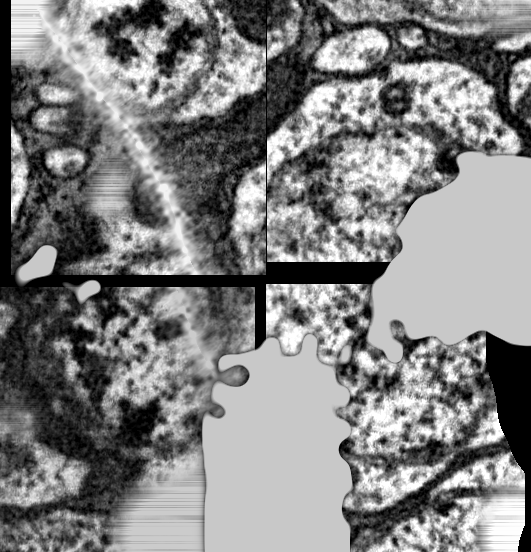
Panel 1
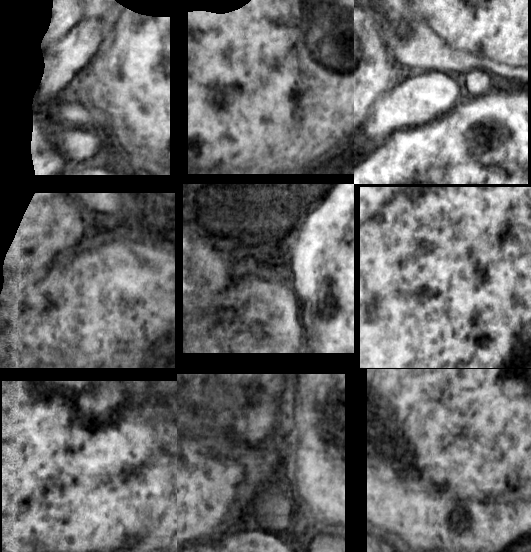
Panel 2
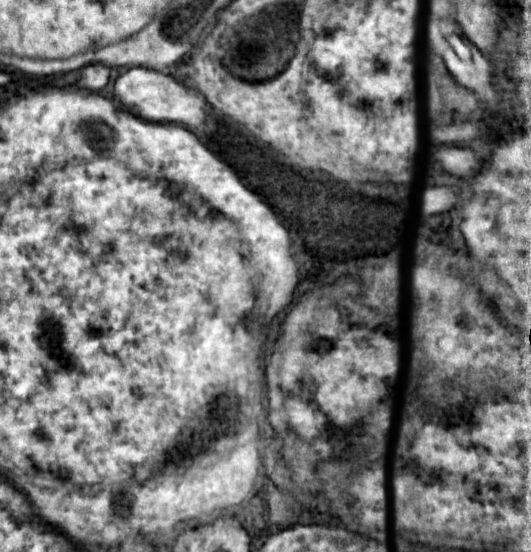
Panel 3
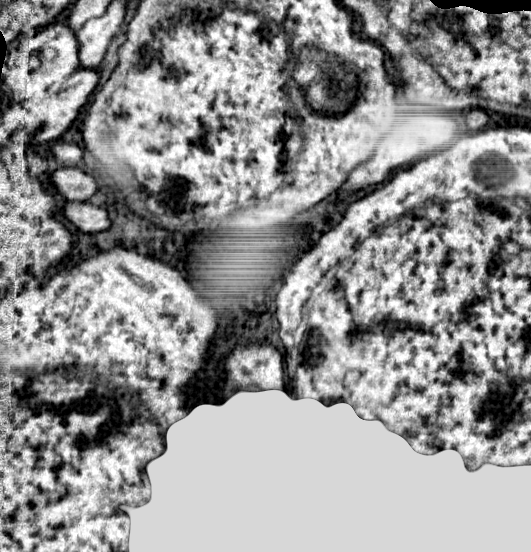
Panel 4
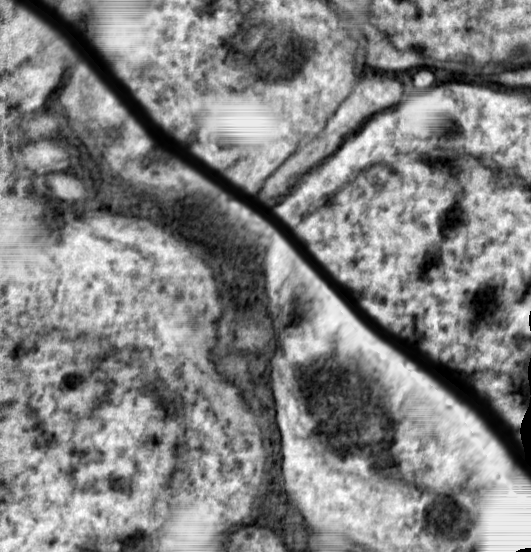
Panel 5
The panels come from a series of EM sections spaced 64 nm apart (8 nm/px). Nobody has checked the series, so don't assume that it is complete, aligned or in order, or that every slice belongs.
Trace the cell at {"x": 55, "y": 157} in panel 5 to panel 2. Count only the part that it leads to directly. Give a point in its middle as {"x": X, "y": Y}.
{"x": 76, "y": 143}

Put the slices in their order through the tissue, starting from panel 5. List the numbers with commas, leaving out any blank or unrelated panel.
5, 4, 2, 3, 1

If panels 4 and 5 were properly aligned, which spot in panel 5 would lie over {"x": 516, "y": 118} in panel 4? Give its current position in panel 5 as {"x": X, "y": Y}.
{"x": 461, "y": 77}

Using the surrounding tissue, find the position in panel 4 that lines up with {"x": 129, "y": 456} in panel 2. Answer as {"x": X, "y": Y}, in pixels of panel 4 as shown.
{"x": 117, "y": 474}

